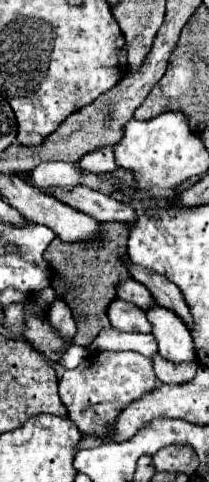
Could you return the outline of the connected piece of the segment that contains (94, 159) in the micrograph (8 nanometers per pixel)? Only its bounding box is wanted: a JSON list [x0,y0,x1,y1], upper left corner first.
[79,146,119,172]

